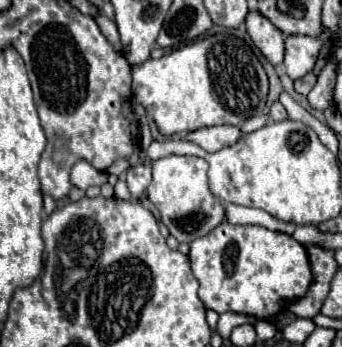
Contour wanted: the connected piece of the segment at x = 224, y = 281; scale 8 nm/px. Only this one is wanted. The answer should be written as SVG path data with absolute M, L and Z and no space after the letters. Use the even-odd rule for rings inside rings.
M257 225L215 227L207 237L191 243L191 271L199 281L199 299L217 313L233 311L255 319L271 319L287 301L303 297L311 285L311 267L307 251L287 233L269 231Z

